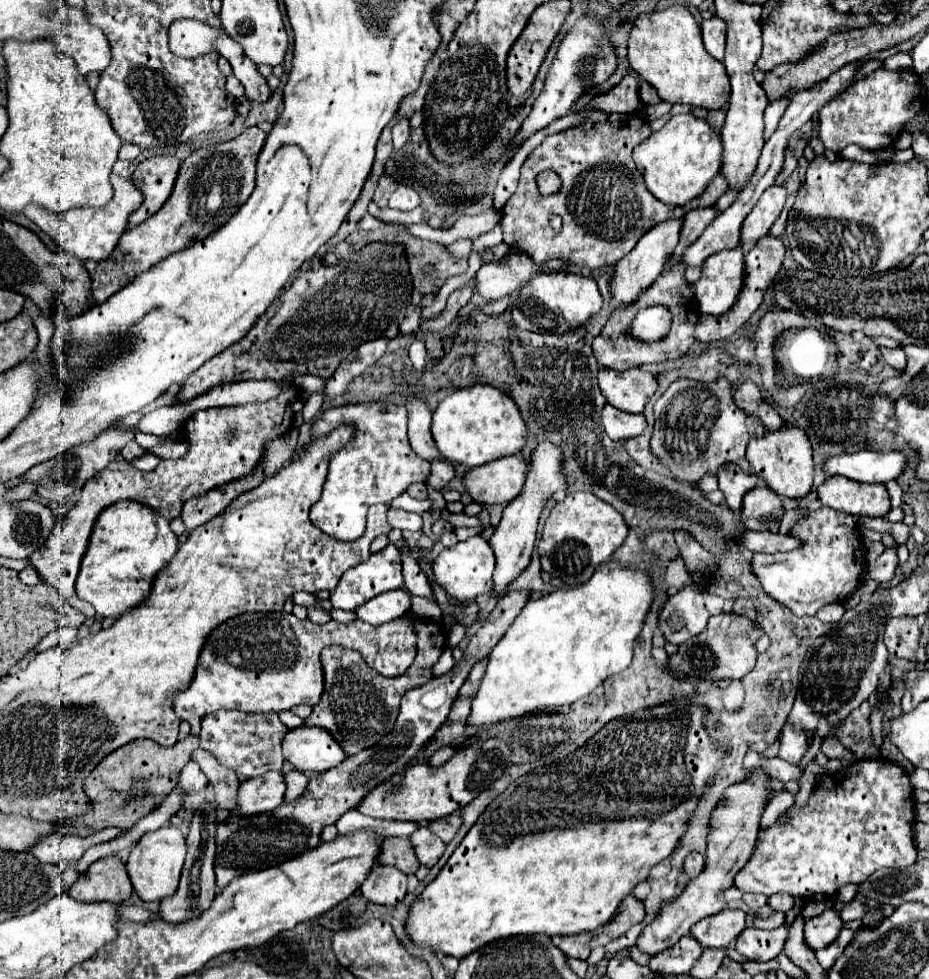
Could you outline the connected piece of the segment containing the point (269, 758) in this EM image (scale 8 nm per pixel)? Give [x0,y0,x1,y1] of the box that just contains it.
[201,712,289,778]

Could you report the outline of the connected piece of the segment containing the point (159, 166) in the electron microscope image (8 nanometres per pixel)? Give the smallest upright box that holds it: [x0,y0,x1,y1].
[129,156,181,228]

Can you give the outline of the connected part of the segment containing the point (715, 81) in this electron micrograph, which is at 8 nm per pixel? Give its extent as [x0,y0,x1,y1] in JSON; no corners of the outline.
[629,6,729,110]

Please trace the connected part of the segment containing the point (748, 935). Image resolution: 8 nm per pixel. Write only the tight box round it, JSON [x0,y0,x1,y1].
[735,926,787,962]

